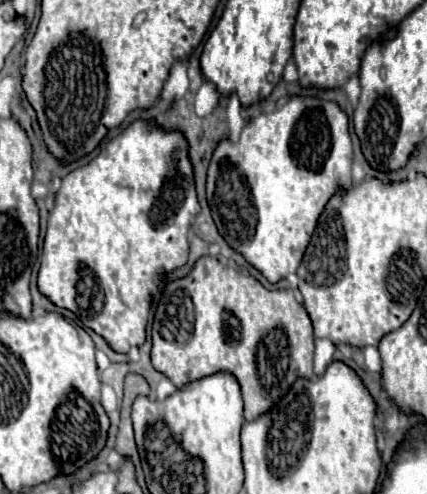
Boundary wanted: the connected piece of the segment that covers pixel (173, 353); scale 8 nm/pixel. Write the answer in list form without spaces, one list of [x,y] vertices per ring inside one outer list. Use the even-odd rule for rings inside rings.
[[[213,256],[201,258],[191,274],[183,280],[173,280],[165,286],[153,322],[151,362],[157,372],[169,378],[177,390],[193,380],[229,372],[241,386],[245,402],[245,420],[255,420],[285,398],[293,380],[313,380],[313,328],[311,320],[291,290],[267,290],[255,278],[241,274],[237,268],[223,268]]]

